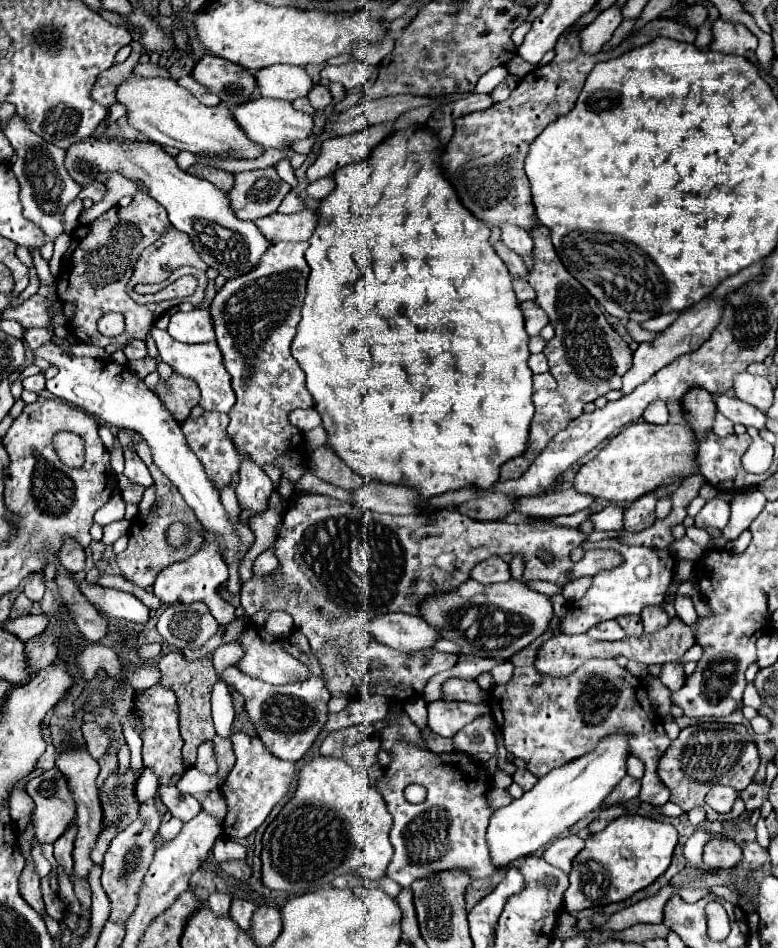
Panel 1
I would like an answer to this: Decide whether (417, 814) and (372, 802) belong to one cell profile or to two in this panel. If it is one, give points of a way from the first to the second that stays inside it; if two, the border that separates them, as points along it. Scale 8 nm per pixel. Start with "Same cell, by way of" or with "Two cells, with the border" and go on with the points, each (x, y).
Two cells, with the border (374, 784), (375, 788), (384, 796), (388, 811), (393, 817), (389, 840), (394, 854), (390, 864), (387, 866), (386, 876)

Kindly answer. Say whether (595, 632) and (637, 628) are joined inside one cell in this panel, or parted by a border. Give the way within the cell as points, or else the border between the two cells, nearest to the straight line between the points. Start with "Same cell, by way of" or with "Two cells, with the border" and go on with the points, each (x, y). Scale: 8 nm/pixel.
Two cells, with the border (616, 620), (620, 624), (620, 627), (622, 627), (623, 632), (625, 632), (627, 636)

